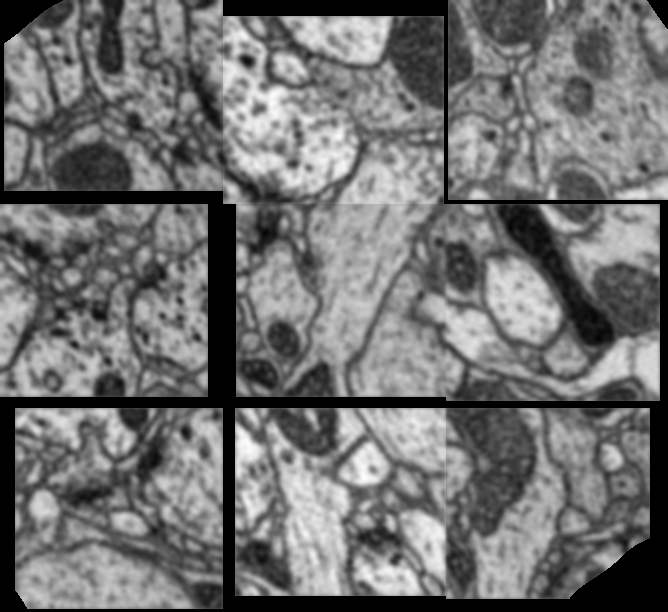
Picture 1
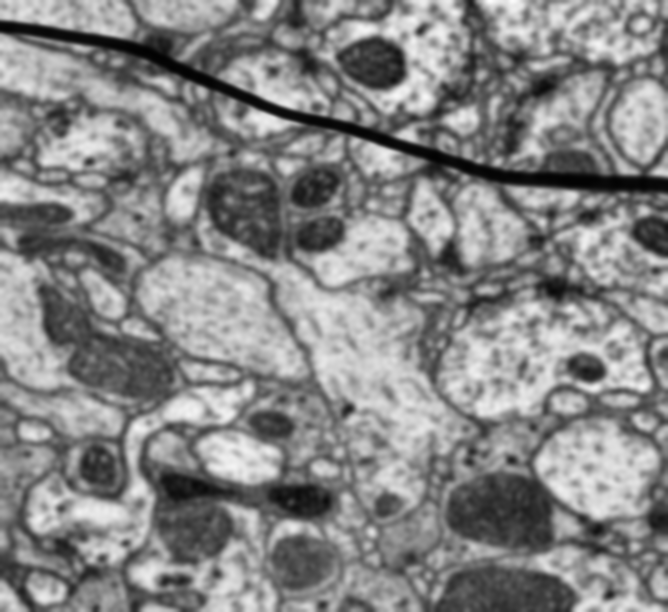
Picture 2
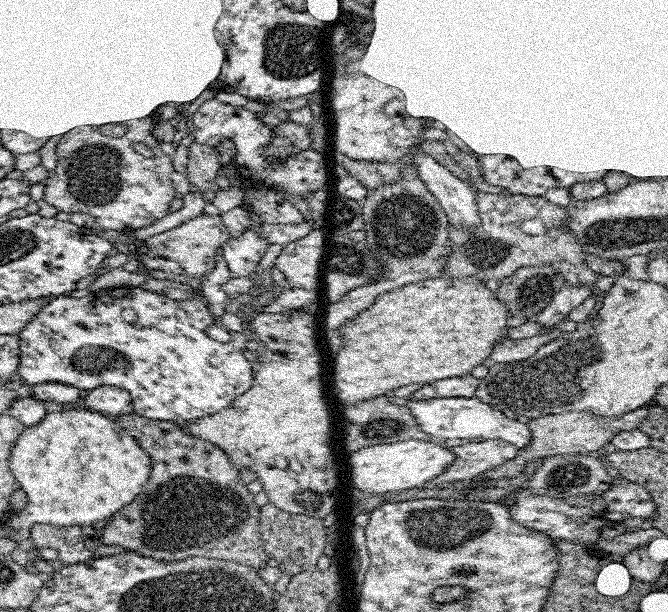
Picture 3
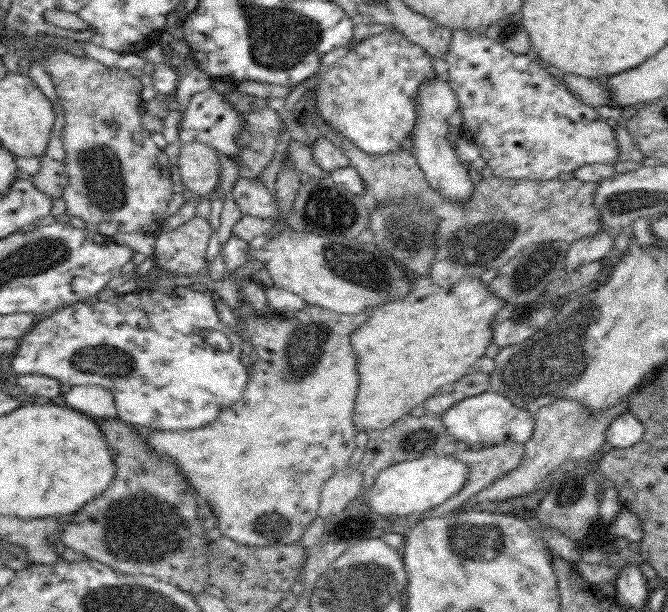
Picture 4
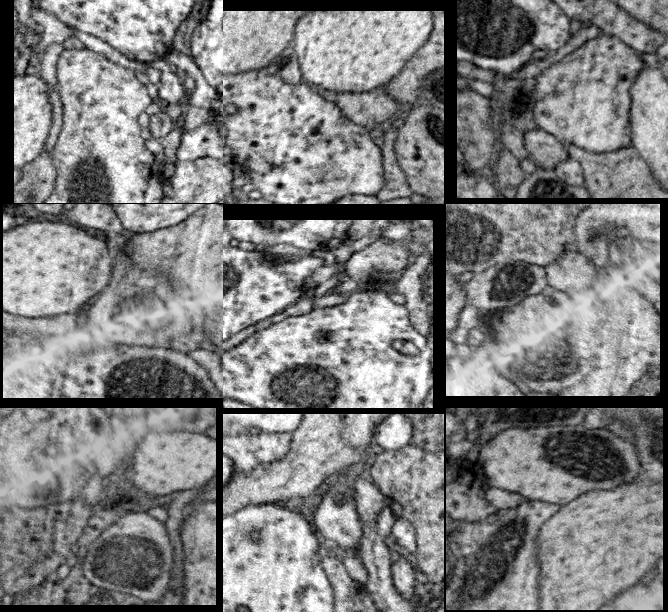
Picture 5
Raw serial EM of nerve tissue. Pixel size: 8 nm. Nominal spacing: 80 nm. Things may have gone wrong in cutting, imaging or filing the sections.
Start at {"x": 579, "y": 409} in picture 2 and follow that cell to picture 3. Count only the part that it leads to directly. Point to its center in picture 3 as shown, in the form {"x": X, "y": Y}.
{"x": 114, "y": 400}

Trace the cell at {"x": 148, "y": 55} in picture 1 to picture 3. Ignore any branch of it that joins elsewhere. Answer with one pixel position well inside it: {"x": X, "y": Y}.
{"x": 9, "y": 320}

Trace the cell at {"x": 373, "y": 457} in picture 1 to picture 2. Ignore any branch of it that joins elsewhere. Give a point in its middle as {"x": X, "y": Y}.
{"x": 181, "y": 202}

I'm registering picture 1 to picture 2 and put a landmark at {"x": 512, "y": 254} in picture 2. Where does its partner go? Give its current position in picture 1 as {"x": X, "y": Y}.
{"x": 209, "y": 171}

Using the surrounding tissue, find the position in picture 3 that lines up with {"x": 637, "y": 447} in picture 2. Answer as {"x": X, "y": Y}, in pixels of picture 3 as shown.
{"x": 46, "y": 446}

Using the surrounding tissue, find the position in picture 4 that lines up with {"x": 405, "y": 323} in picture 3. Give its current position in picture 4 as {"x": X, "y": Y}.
{"x": 416, "y": 329}

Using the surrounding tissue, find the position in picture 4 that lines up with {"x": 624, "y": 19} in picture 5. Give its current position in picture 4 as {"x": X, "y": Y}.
{"x": 400, "y": 18}

